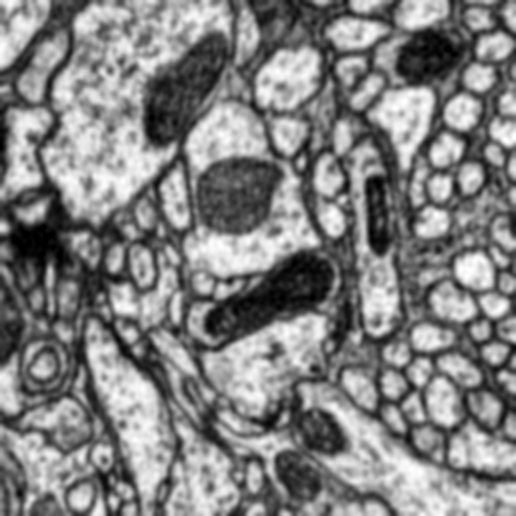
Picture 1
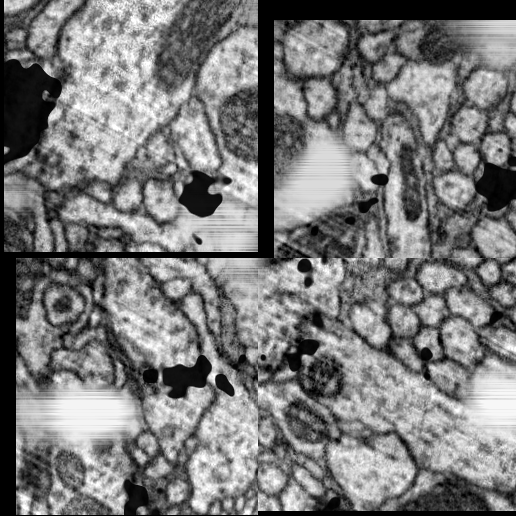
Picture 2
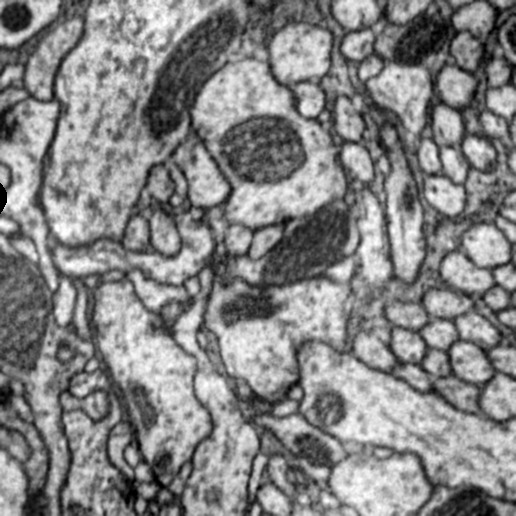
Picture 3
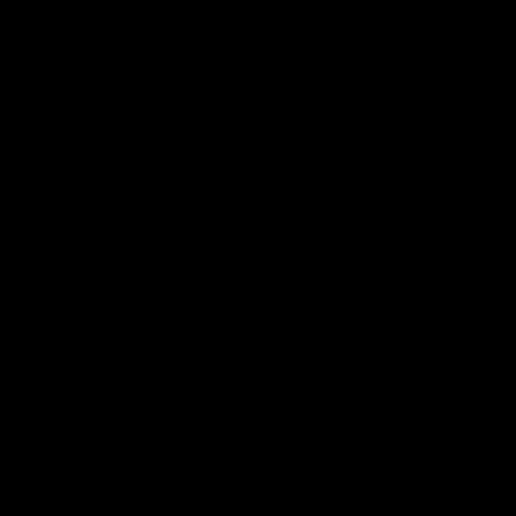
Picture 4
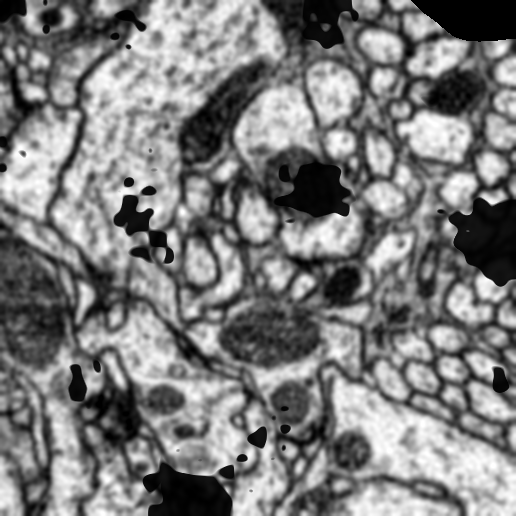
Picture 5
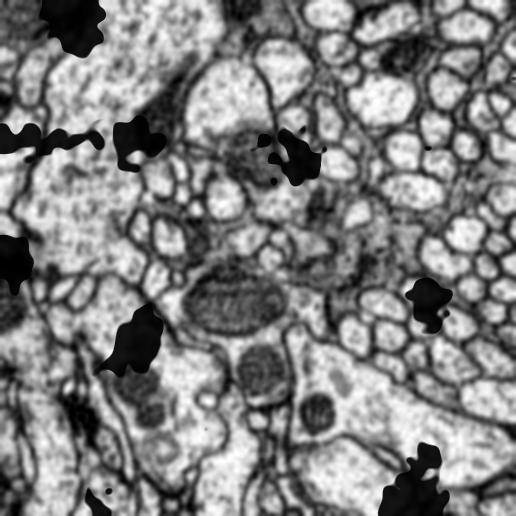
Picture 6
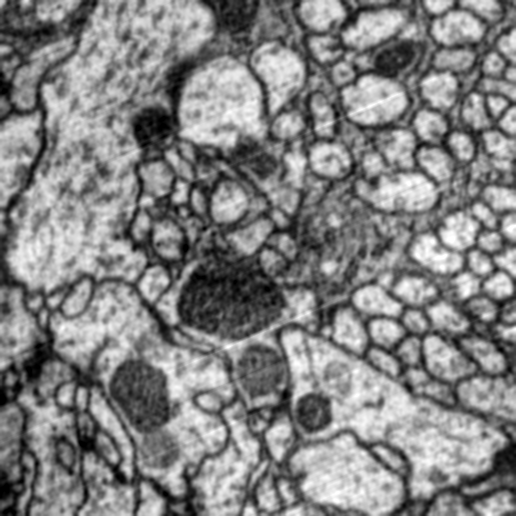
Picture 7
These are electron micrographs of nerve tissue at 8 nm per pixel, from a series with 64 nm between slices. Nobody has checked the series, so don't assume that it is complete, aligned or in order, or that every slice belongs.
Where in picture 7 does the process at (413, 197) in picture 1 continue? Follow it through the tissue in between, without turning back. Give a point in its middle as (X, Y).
(399, 146)

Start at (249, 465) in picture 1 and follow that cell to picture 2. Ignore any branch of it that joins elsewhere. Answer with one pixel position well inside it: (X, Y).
(266, 429)

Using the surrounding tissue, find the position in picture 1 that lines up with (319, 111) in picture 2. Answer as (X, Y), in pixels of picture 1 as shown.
(282, 157)

